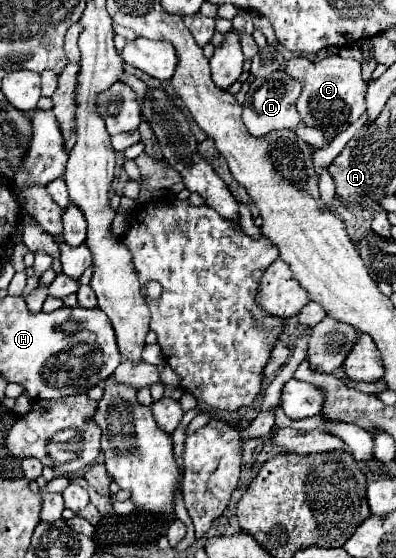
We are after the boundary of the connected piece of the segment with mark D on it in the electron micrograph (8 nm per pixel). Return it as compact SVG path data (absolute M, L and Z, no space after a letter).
M277 70L269 74L267 78L255 78L245 94L245 104L243 104L243 124L253 136L263 136L271 130L281 130L281 128L297 128L301 122L297 110L295 110L295 98L299 96L299 84L293 82L291 78L285 76L283 70Z

